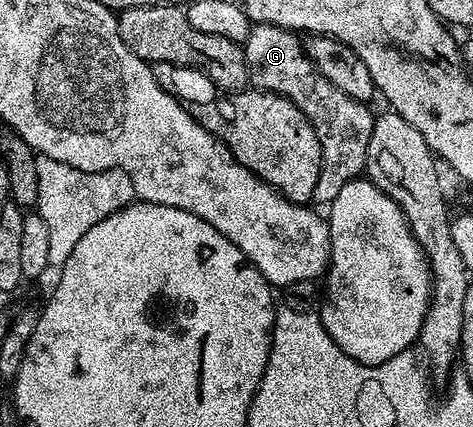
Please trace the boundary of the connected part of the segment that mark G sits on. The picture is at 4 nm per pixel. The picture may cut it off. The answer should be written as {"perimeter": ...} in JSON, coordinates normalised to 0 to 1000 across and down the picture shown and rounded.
{"perimeter":[[[541,54],[512,112],[529,192],[541,206],[575,213],[619,237],[619,246],[628,246],[628,255],[636,255],[662,293],[683,351],[679,415],[670,415],[662,468],[668,478],[696,480],[704,461],[721,452],[723,436],[770,407],[780,321],[793,290],[793,269],[782,260],[786,253],[706,204],[662,152],[649,131],[643,94],[626,75],[605,73],[586,59]]]}

